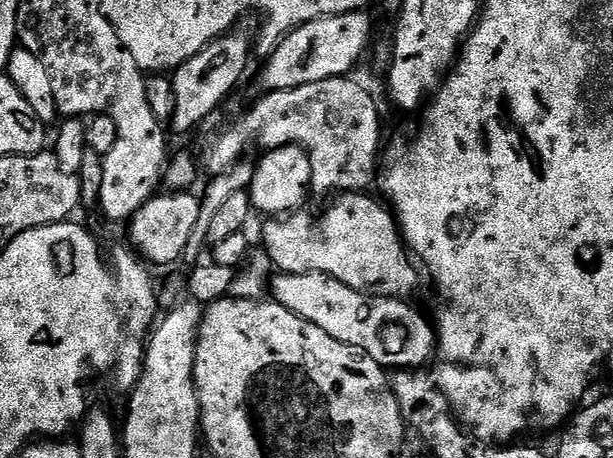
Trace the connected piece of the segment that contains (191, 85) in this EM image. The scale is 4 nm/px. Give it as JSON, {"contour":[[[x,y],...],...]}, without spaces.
{"contour":[[[229,31],[222,37],[210,42],[198,55],[186,59],[171,74],[174,87],[174,115],[170,125],[180,133],[188,133],[196,129],[227,97],[228,92],[240,81],[240,76],[248,69],[248,49],[250,53],[250,37],[244,33]]]}

